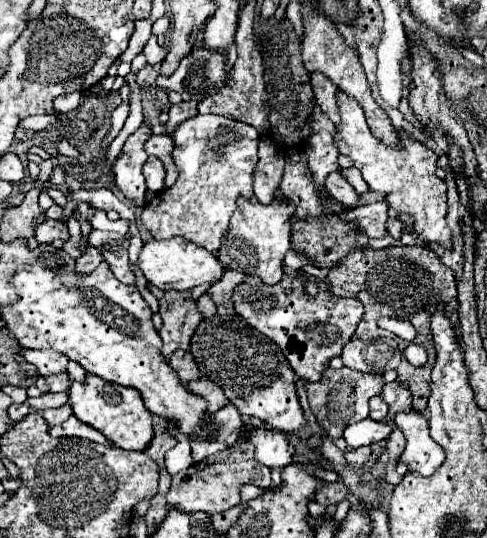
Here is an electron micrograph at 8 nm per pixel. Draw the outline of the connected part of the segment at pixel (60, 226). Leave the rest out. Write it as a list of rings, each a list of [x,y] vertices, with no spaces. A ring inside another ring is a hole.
[[[46,220],[44,224],[40,224],[40,226],[36,228],[34,236],[36,236],[36,240],[38,240],[40,244],[48,244],[48,242],[52,242],[52,240],[56,240],[56,238],[66,242],[66,240],[70,238],[66,224],[60,222],[60,220]]]

